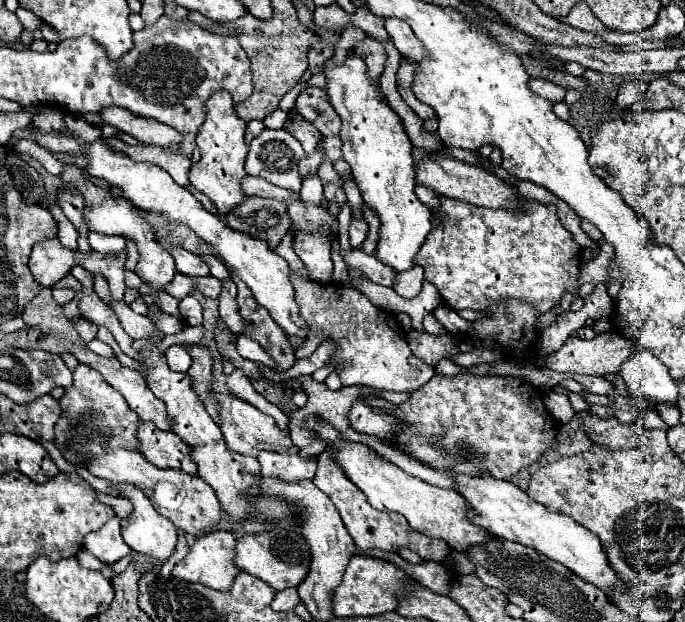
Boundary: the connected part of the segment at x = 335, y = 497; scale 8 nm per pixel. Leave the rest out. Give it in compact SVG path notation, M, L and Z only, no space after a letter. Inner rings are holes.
M326 449L320 457L318 457L318 471L316 471L316 477L314 477L314 485L324 491L332 503L338 507L340 511L340 517L350 533L350 537L354 539L356 547L360 549L382 549L382 551L396 551L398 547L408 547L412 551L416 551L424 561L442 561L448 553L450 553L450 547L446 541L442 539L434 539L434 537L428 537L428 535L422 535L418 531L414 531L406 519L398 513L386 513L386 511L378 511L374 509L366 495L354 487L354 483L350 483L350 479L346 479L346 475L340 471L340 467L332 461L332 451Z

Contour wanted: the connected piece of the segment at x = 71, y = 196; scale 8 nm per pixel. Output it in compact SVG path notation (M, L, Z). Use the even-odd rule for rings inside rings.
M62 189L58 193L58 205L62 207L64 215L74 223L74 227L78 229L80 237L78 237L78 251L80 253L90 253L90 245L88 245L88 229L84 225L82 219L82 195L76 191L66 191Z

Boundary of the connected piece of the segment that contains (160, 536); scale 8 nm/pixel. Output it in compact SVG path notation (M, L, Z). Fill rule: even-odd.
M112 483L112 489L118 491L124 499L132 501L132 505L134 505L132 513L122 521L122 537L130 545L130 549L134 549L134 551L146 551L146 553L154 555L160 561L168 561L168 557L172 555L172 551L176 547L176 541L178 541L178 529L176 529L176 525L170 519L166 519L160 513L156 513L154 505L142 493L142 489L132 487L130 483Z

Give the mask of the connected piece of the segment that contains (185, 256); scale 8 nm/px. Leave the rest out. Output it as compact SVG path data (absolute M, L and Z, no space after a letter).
M170 245L168 253L174 257L176 261L176 269L184 275L192 275L192 277L202 277L202 275L210 275L208 271L208 265L194 253L182 249L182 247L176 247L176 245Z

